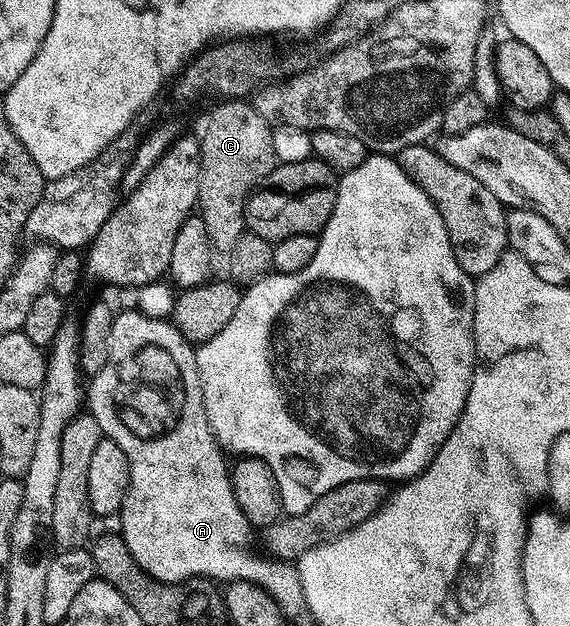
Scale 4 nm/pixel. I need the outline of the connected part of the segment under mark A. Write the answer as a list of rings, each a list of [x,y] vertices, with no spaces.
[[[120,311],[113,319],[108,351],[105,366],[91,374],[86,409],[98,419],[105,438],[126,451],[130,485],[118,514],[118,532],[130,555],[138,567],[166,583],[187,583],[193,577],[210,577],[220,583],[249,580],[253,576],[252,557],[243,541],[252,529],[234,499],[229,462],[224,462],[225,454],[208,422],[192,342],[172,326],[171,320]]]

